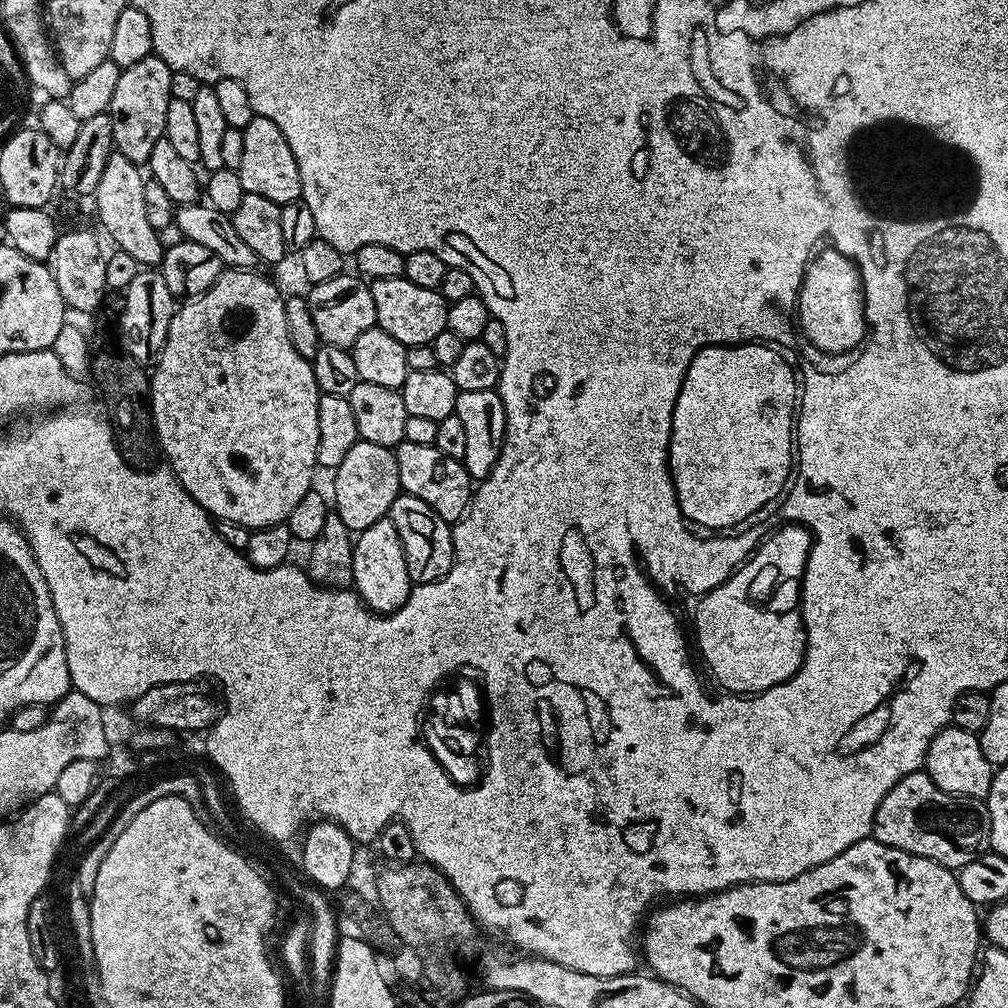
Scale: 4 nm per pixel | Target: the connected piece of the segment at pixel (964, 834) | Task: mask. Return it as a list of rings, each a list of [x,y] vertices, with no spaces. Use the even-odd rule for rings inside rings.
[[[927,771],[906,774],[882,798],[874,814],[871,839],[958,870],[979,856],[988,839],[988,805],[969,796],[954,798],[928,777]]]

